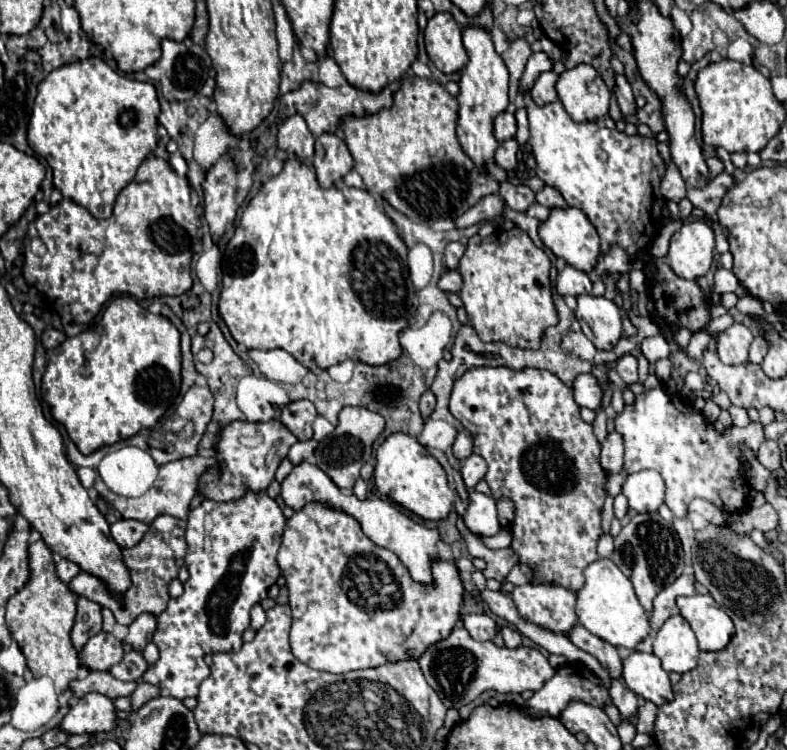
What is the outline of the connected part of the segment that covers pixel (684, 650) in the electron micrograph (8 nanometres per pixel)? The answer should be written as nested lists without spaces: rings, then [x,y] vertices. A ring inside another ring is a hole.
[[[681,615],[669,617],[655,635],[653,653],[661,659],[665,671],[687,673],[695,669],[699,645],[691,625]]]

